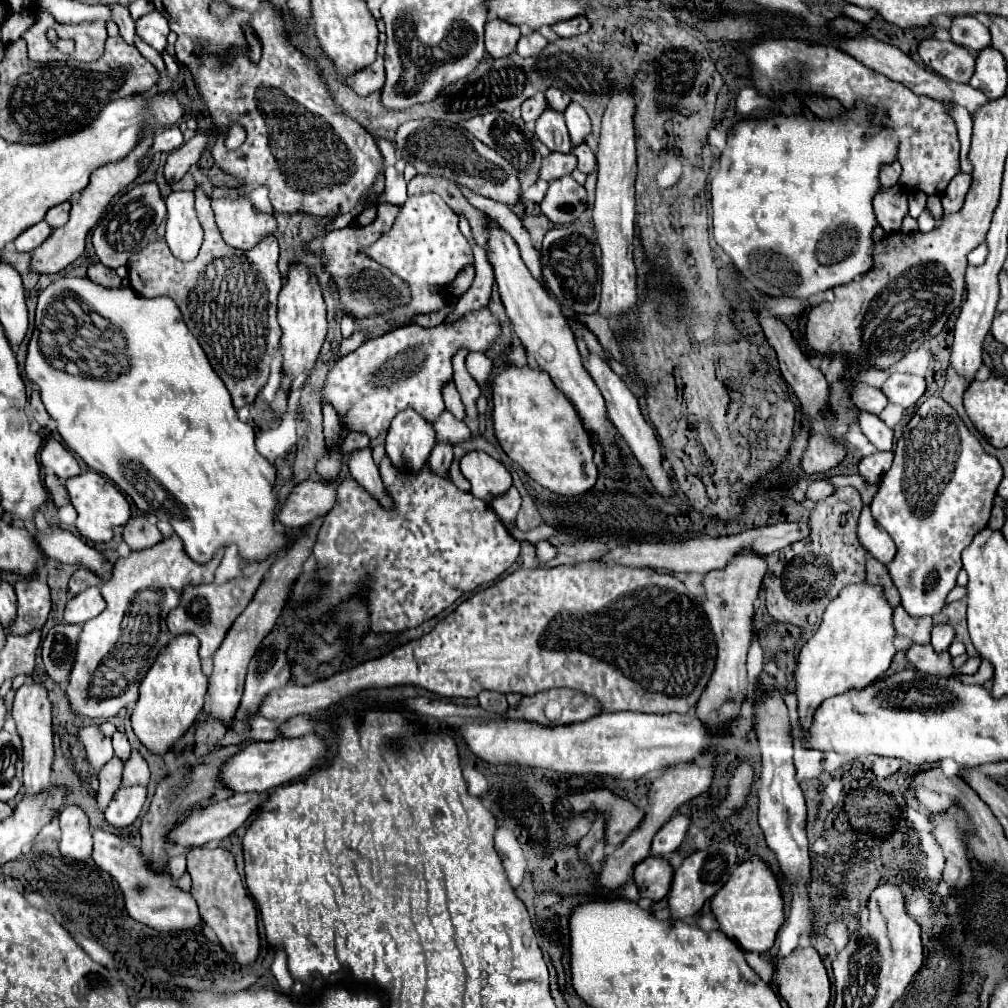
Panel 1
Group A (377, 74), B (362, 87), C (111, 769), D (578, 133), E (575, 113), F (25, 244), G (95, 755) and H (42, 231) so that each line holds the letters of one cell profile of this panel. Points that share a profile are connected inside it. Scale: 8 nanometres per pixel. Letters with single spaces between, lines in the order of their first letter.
A B
C
D E
F H
G

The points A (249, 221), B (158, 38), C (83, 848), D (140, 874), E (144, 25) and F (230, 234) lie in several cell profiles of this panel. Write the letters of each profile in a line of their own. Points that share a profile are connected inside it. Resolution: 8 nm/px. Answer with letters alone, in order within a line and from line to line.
A F
B E
C
D

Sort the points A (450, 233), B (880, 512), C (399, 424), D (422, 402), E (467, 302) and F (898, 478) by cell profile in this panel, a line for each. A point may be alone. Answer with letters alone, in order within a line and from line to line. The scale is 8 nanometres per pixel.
A
B F
C
D
E

